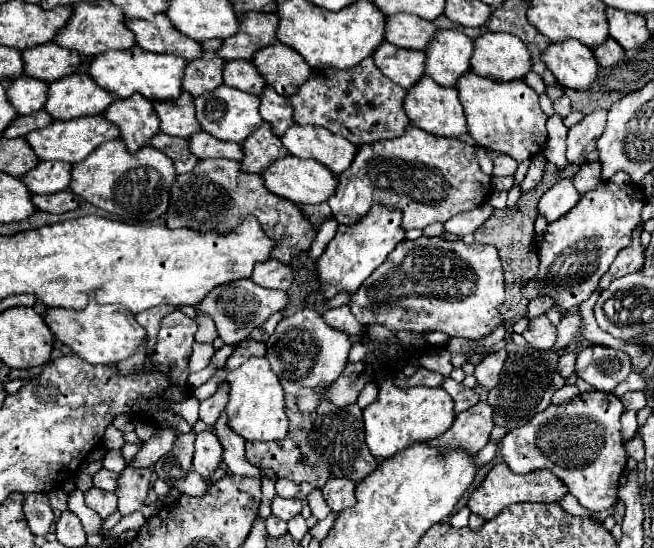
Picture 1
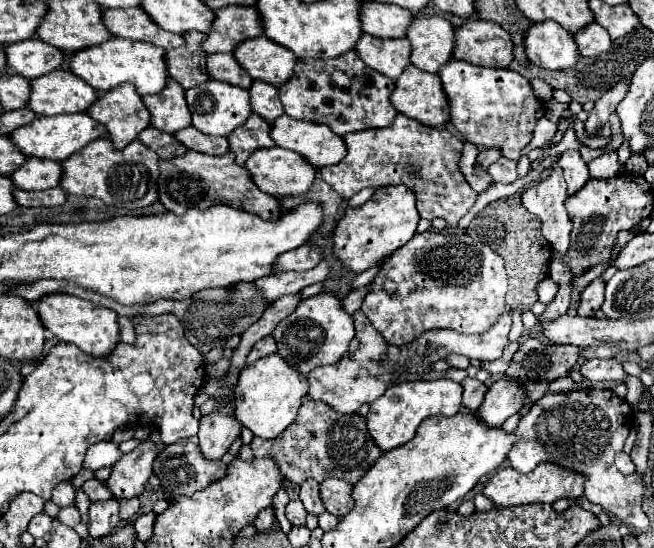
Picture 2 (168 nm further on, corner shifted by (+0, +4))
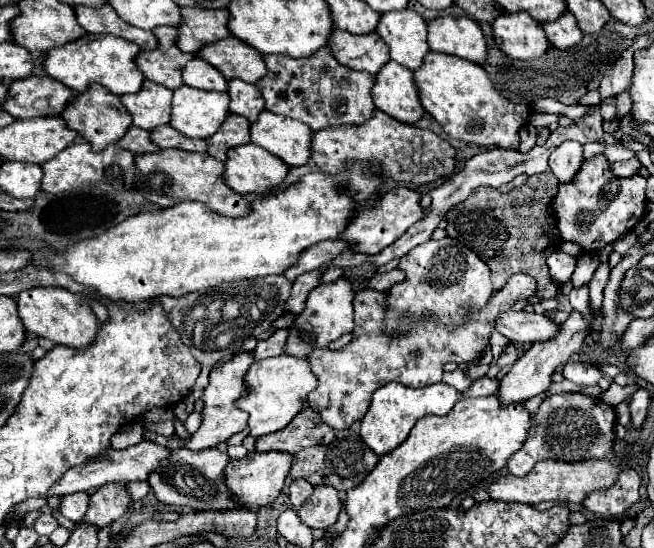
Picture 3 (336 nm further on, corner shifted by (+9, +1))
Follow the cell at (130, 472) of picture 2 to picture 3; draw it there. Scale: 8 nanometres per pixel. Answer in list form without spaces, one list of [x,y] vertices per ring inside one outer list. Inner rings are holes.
[[[121,483],[103,485],[91,495],[83,521],[87,525],[93,525],[95,529],[103,529],[113,521],[117,521],[129,509],[129,505],[131,505],[131,499],[125,487],[121,487]]]

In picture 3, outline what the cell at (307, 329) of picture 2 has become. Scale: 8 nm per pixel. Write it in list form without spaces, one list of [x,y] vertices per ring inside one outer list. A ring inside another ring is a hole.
[[[339,277],[333,283],[323,283],[317,289],[311,291],[305,311],[297,317],[297,321],[291,327],[285,353],[295,357],[307,357],[315,347],[327,347],[331,341],[339,339],[343,333],[351,333],[353,323],[353,283],[345,277]]]

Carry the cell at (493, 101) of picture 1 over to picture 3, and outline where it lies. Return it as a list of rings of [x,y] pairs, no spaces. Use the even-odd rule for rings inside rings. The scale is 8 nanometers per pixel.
[[[431,51],[425,63],[413,71],[413,79],[423,109],[441,123],[449,137],[485,147],[519,149],[519,129],[529,123],[529,109],[523,103],[515,105],[501,97],[477,63]]]

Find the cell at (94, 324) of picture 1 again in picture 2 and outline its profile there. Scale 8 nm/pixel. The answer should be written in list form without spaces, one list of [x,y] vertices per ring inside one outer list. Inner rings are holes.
[[[50,294],[44,296],[38,304],[38,316],[46,330],[50,330],[54,336],[58,336],[62,342],[70,342],[78,346],[82,352],[90,356],[108,356],[114,346],[120,342],[120,324],[118,314],[110,308],[102,308],[100,304],[92,304],[90,300],[74,298],[70,294]]]

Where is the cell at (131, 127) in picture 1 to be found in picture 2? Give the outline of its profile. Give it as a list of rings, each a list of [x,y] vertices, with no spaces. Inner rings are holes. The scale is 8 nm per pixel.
[[[122,84],[102,94],[90,108],[88,114],[106,126],[114,148],[122,150],[126,144],[138,138],[142,130],[150,126],[150,112],[132,84]]]

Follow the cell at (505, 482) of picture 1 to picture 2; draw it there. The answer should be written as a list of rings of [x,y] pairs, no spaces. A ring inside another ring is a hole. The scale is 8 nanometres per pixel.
[[[542,462],[532,472],[520,474],[514,468],[504,468],[496,472],[488,484],[484,486],[482,494],[494,502],[494,506],[520,506],[520,504],[536,504],[536,502],[556,502],[560,498],[580,498],[582,496],[582,474],[560,468],[558,464]]]

